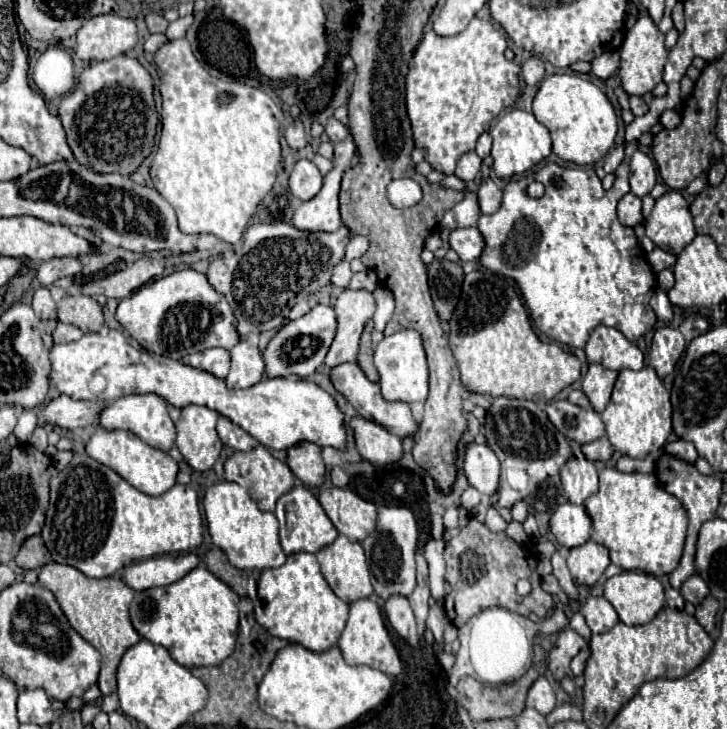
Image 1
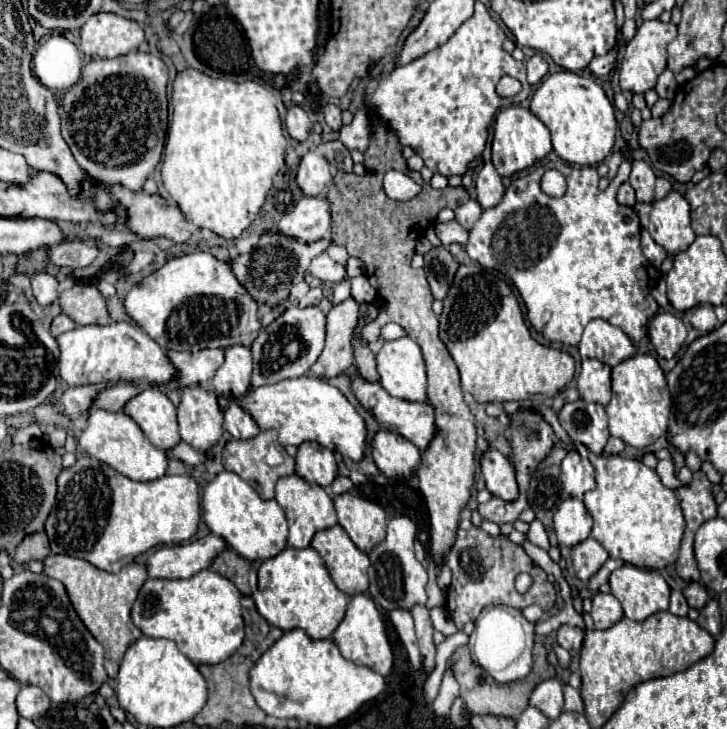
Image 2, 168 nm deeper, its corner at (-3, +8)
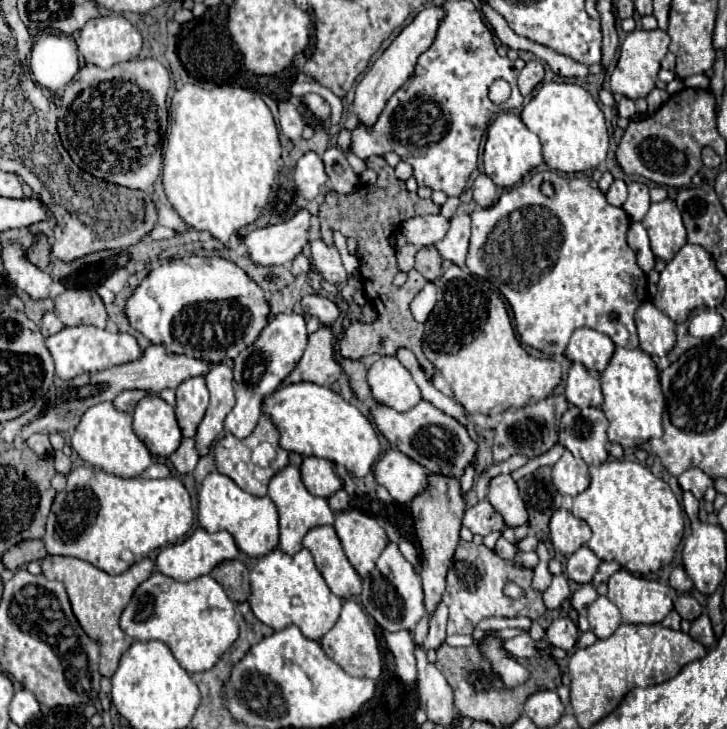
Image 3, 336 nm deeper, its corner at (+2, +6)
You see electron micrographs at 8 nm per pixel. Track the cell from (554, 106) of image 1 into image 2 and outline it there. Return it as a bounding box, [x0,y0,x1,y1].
[530,70,616,166]

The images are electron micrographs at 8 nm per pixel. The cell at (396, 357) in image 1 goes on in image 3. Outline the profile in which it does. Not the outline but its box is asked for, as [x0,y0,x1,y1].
[367,356,421,412]

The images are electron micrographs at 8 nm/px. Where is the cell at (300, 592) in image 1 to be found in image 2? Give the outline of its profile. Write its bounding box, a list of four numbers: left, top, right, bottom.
[252,548,350,640]

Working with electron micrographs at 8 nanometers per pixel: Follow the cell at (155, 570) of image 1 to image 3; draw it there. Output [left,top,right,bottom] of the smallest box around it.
[155,528,241,582]

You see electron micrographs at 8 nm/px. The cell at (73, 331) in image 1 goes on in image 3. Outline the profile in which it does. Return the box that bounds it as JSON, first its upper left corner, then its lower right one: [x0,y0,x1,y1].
[41,312,63,338]

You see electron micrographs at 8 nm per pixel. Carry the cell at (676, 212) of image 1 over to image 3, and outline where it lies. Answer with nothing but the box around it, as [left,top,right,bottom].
[643,198,687,262]

